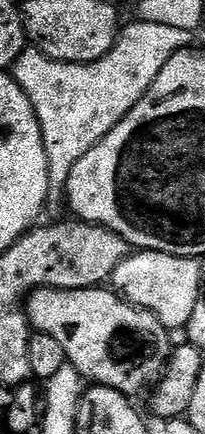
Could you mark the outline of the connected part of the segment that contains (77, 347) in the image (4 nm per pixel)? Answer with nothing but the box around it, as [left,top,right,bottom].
[27,289,170,396]

